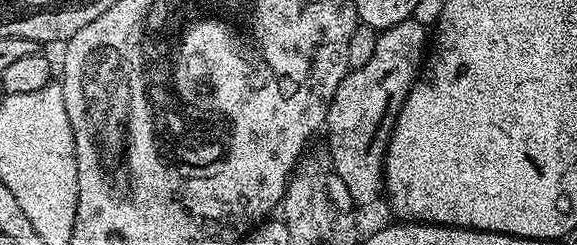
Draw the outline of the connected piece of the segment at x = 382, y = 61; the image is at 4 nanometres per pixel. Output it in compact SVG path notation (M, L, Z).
M415 19L383 30L376 38L370 60L363 67L349 69L334 91L326 118L326 148L332 156L335 180L344 184L345 191L356 205L370 204L379 193L381 196L384 189L384 156L392 128L426 61L430 37L424 33L427 33L426 27Z

